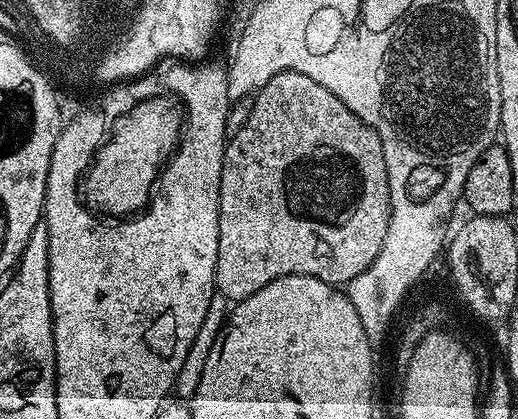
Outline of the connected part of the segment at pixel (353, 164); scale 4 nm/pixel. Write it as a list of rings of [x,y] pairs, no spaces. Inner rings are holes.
[[[278,73],[259,88],[251,105],[246,126],[227,137],[224,145],[216,292],[229,302],[239,302],[283,276],[313,276],[347,286],[378,258],[390,226],[392,203],[382,138],[306,74]]]

